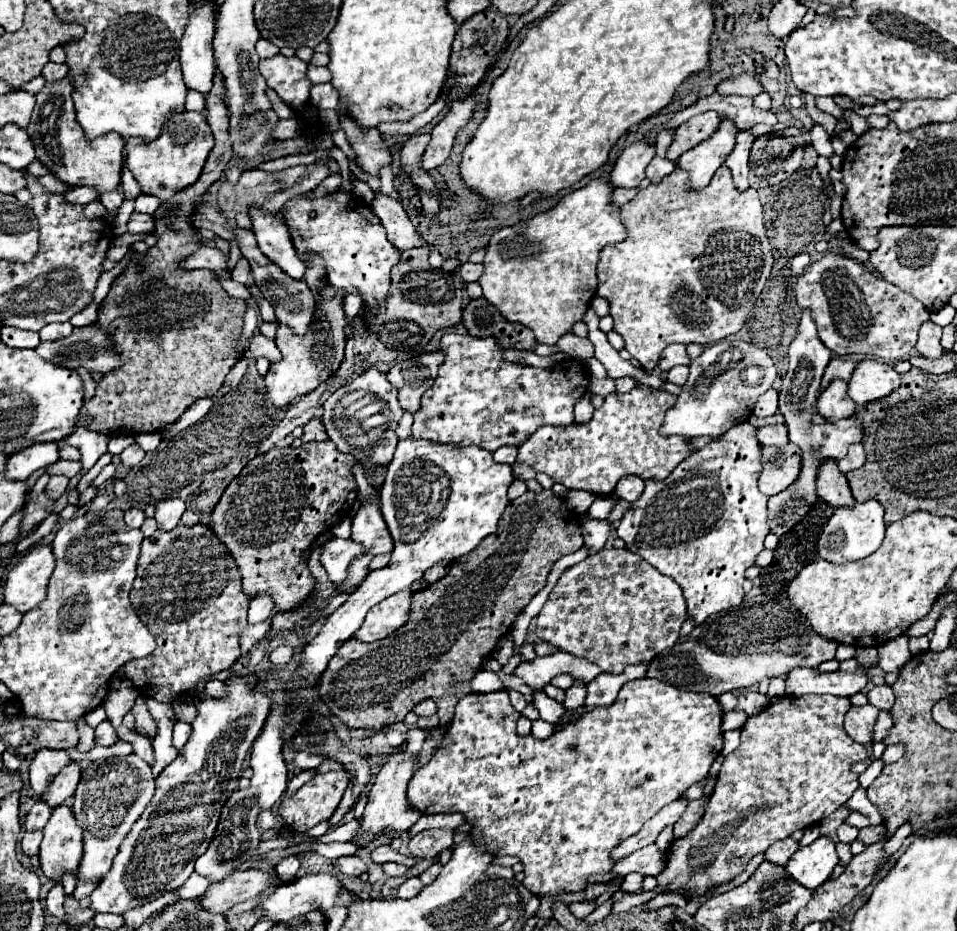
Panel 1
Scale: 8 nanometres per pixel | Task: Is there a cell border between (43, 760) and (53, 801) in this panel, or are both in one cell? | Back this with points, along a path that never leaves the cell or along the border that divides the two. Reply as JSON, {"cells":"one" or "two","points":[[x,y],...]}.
{"cells":"two","points":[[42,798],[46,794],[48,787],[51,787],[52,781],[56,778],[56,775],[58,775],[58,773],[60,773],[60,771],[71,760]]}

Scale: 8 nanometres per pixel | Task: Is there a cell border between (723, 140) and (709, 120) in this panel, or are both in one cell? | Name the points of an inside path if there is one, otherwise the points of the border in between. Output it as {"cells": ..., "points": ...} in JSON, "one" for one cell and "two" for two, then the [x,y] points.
{"cells":"two","points":[[675,162],[682,153],[696,148],[696,145],[711,139],[720,126],[721,118]]}

